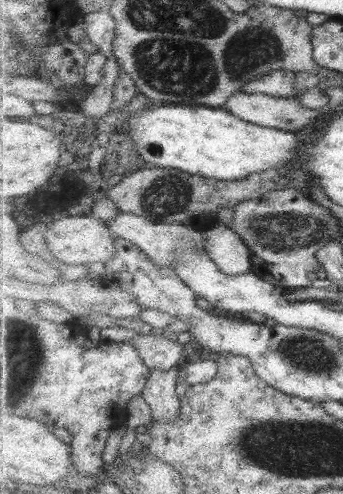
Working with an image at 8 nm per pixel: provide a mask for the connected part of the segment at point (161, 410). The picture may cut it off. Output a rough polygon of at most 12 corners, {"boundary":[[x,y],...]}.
{"boundary":[[182,368],[155,369],[144,396],[154,421],[170,423],[182,414],[177,393]]}

